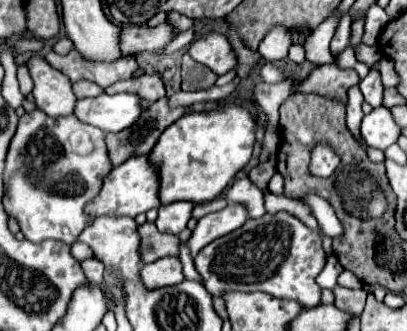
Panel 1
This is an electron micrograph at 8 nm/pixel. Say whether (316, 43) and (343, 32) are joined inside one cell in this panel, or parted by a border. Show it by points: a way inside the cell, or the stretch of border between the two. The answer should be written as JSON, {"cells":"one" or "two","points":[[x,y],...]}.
{"cells":"two","points":[[335,57],[333,57],[332,55],[330,45],[332,39],[334,38],[336,29],[338,28],[341,18]]}

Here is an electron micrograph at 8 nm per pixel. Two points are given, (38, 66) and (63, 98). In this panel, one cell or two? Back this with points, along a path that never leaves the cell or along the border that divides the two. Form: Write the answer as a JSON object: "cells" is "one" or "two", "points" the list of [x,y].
{"cells":"one","points":[[43,88]]}

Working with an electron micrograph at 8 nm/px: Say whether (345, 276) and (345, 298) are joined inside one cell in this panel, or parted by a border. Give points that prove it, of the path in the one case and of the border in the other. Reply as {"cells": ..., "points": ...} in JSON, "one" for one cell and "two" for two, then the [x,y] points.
{"cells":"two","points":[[337,284],[341,285],[342,287],[347,287],[350,289],[363,288]]}

